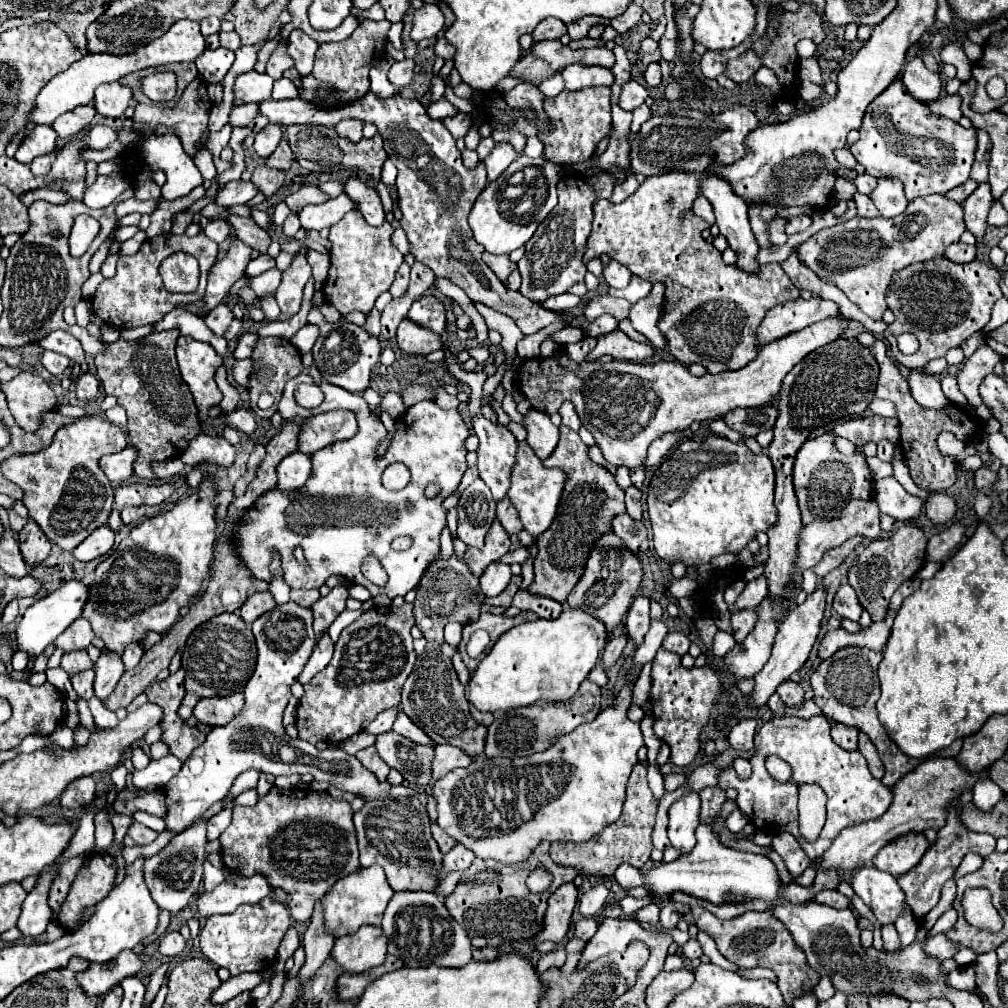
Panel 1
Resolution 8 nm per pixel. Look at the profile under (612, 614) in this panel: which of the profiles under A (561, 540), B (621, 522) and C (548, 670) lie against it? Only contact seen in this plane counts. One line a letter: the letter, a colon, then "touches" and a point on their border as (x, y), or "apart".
A: touches (586, 561)
B: touches (624, 542)
C: touches (592, 615)

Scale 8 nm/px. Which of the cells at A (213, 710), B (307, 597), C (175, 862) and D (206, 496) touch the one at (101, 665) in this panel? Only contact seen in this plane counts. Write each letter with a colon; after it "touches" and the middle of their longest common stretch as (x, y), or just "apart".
A: apart
B: apart
C: apart
D: touches (116, 651)

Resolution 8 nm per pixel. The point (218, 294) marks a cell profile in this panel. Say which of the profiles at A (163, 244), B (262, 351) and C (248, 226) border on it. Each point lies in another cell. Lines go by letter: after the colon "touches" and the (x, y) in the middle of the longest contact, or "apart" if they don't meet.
A: touches (207, 276)
B: apart
C: touches (243, 242)

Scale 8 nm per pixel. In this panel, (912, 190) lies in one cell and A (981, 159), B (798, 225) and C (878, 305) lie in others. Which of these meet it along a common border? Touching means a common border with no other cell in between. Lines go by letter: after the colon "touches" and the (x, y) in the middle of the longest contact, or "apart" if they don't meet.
A: touches (974, 153)
B: apart
C: touches (927, 196)

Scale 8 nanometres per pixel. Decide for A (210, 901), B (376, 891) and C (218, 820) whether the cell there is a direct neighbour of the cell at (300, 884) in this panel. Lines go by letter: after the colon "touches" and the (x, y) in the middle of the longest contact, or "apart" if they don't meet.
A: touches (262, 874)
B: touches (339, 880)
C: touches (228, 825)

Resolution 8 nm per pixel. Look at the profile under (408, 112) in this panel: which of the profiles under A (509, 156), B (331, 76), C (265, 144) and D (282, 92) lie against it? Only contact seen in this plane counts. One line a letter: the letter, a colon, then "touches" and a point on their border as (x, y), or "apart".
A: touches (485, 171)
B: touches (333, 104)
C: touches (277, 124)
D: touches (284, 99)

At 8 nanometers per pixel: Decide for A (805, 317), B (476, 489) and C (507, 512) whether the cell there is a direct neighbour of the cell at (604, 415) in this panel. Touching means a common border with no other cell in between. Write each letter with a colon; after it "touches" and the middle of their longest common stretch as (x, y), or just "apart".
A: touches (798, 329)
B: apart
C: apart

